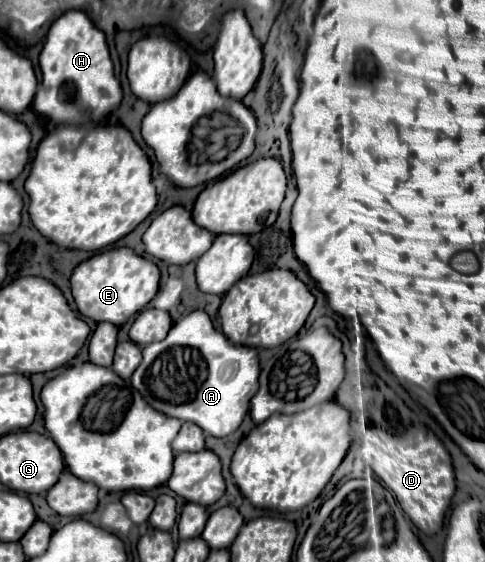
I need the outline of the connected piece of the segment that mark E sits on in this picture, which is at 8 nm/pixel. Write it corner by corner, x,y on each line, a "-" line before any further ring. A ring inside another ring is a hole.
109,249
83,261
71,277
71,293
77,311
97,323
107,321
117,327
127,323
139,311
143,311
155,297
159,287
159,269
145,257
135,255
131,249

